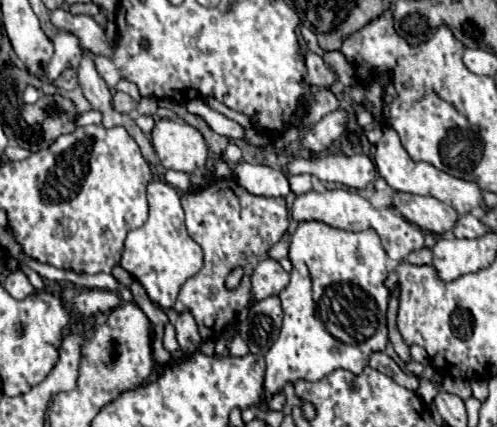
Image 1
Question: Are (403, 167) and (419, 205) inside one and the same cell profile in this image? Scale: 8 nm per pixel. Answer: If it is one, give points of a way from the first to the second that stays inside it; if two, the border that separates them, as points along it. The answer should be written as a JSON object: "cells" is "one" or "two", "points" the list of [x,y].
{"cells":"two","points":[[395,191],[421,196],[433,196],[433,198],[437,198],[437,200],[452,206],[458,212],[458,215]]}

